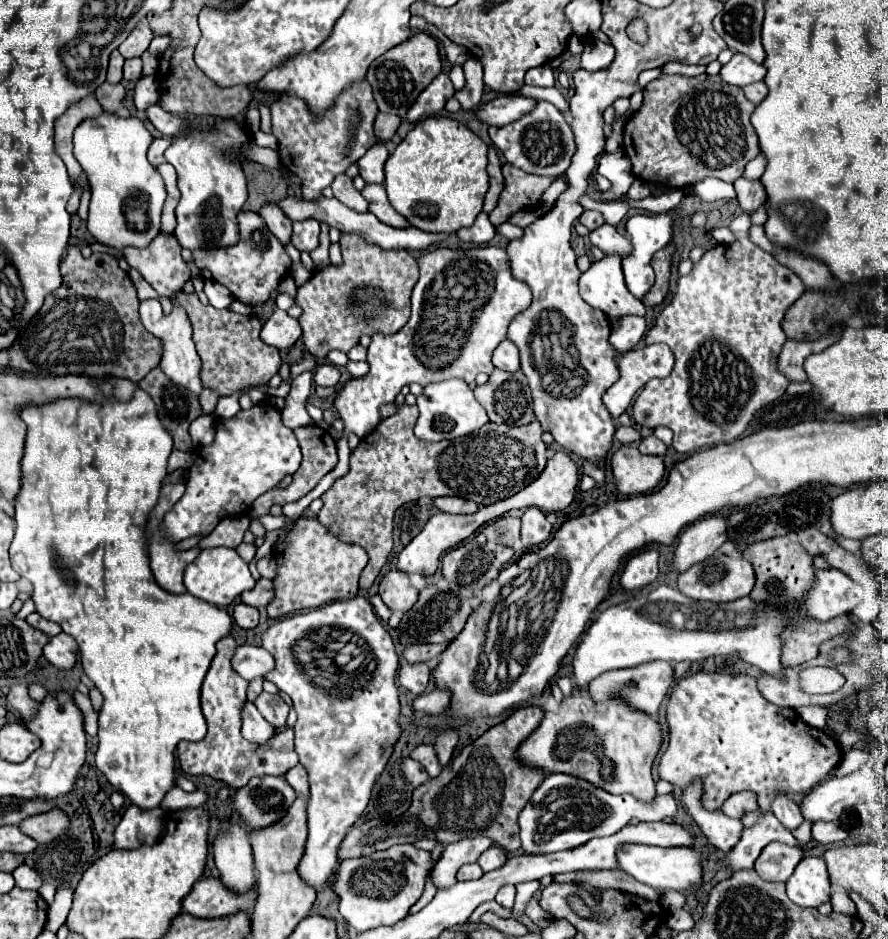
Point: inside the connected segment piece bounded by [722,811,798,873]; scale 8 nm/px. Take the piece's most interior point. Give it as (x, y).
(743, 854)

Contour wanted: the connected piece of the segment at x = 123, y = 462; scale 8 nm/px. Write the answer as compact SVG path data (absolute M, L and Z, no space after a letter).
M104 385L102 389L108 395L106 405L86 403L80 399L60 399L60 401L54 401L42 407L24 407L20 411L22 421L28 425L28 435L26 435L26 449L24 449L24 461L22 461L24 489L20 491L20 497L16 497L16 535L10 545L10 561L12 561L12 567L20 573L20 577L32 583L34 587L32 599L36 603L36 611L42 617L58 623L64 633L70 633L76 639L84 673L92 679L96 689L104 695L104 705L98 711L100 729L98 729L96 767L104 773L110 785L114 785L120 793L124 793L134 805L138 805L140 809L154 809L162 803L164 795L176 785L174 749L178 741L187 739L200 741L207 733L207 723L200 711L200 685L210 667L210 661L216 655L216 643L232 635L232 623L230 623L230 615L226 609L200 601L192 597L190 593L180 593L180 595L168 593L156 583L150 571L148 541L144 535L146 527L142 523L148 523L148 515L156 507L156 501L160 499L160 487L166 477L166 463L172 451L172 437L160 425L156 417L156 405L152 399L148 399L148 393L138 389L132 401L118 403L110 397L110 385Z

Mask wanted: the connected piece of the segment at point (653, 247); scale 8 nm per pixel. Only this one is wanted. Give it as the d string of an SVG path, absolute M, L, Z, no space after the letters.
M670 213L634 215L626 221L626 231L628 231L628 237L632 241L632 251L626 257L622 257L622 271L624 271L628 290L641 300L650 290L652 281L654 281L654 271L650 267L650 261L652 261L654 253L660 251L662 247L666 247L670 237L672 237L672 215Z

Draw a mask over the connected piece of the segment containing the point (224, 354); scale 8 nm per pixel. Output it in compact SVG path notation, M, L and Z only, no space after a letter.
M176 293L174 303L182 307L192 325L192 339L196 343L196 351L202 359L202 385L206 389L216 391L220 397L232 395L238 389L266 385L272 375L280 369L280 353L276 347L266 345L260 339L262 319L252 315L238 315L230 309L214 309L210 305L202 305L196 293Z

